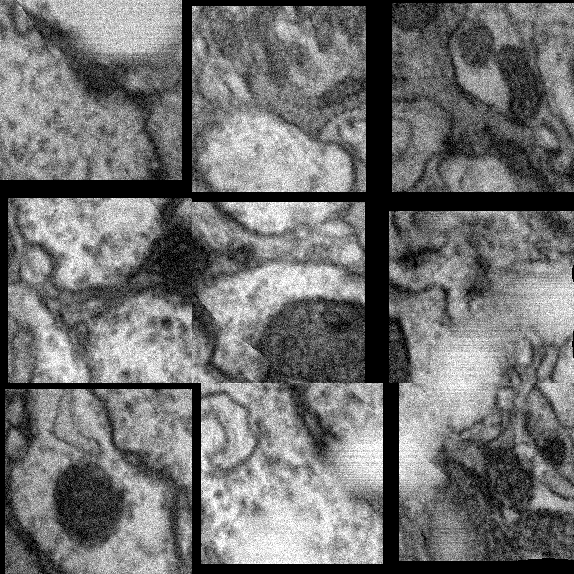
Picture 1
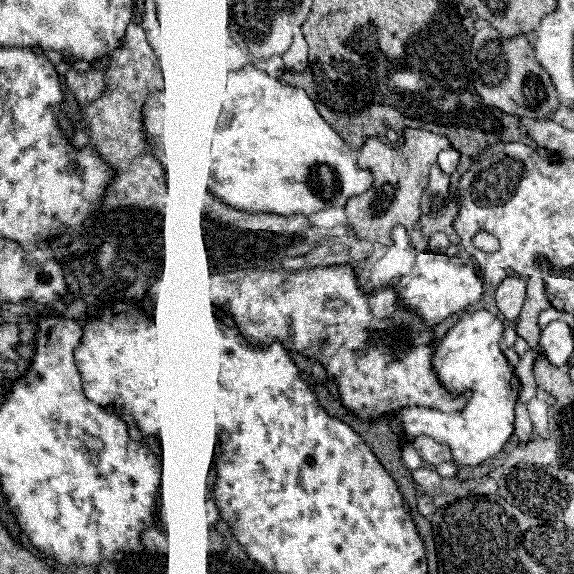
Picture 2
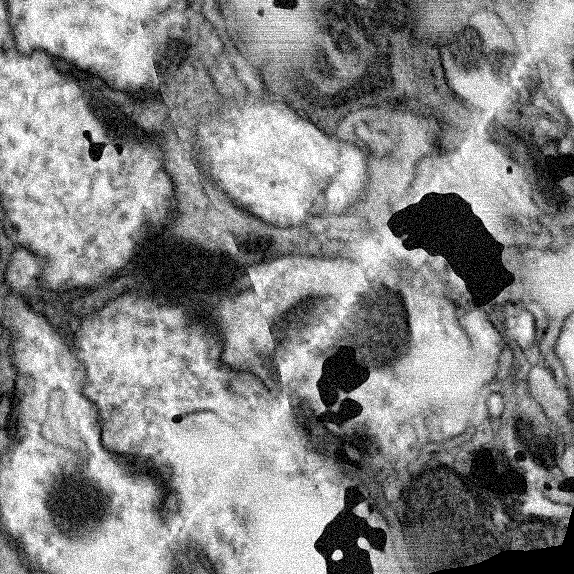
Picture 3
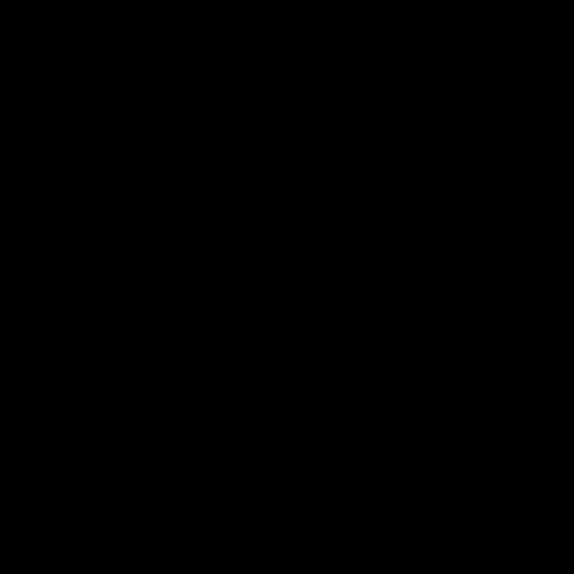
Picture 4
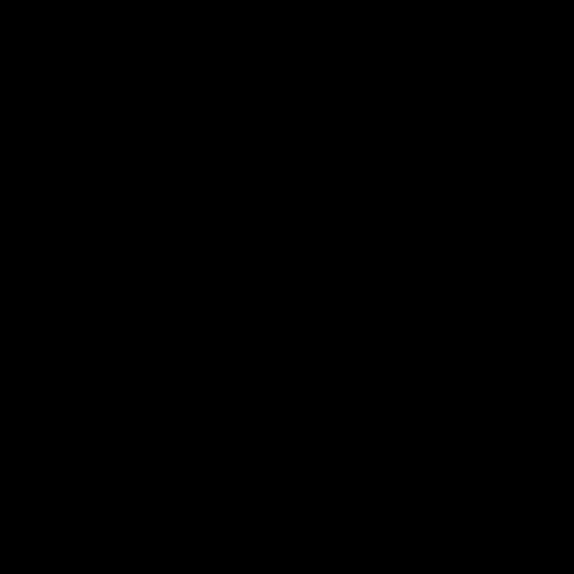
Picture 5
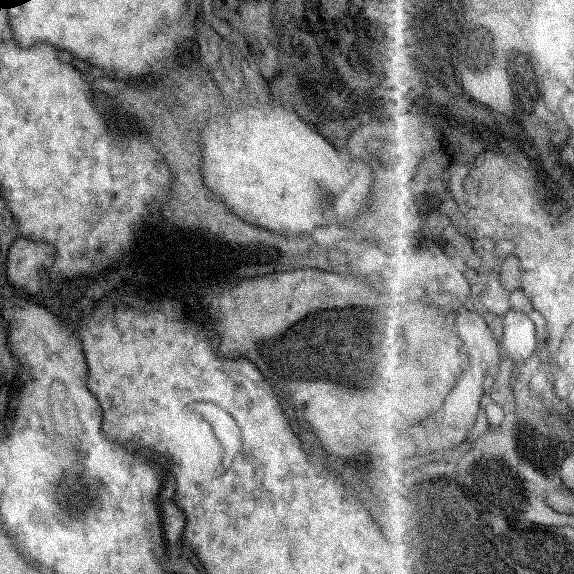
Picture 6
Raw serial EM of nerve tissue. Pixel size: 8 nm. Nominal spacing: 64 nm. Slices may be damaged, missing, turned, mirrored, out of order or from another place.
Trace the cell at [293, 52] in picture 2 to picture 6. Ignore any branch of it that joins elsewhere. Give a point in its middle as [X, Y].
[266, 55]

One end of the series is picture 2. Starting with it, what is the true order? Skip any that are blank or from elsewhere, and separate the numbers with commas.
2, 6, 3, 1

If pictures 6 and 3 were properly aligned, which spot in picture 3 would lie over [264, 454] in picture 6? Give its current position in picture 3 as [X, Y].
[271, 451]

